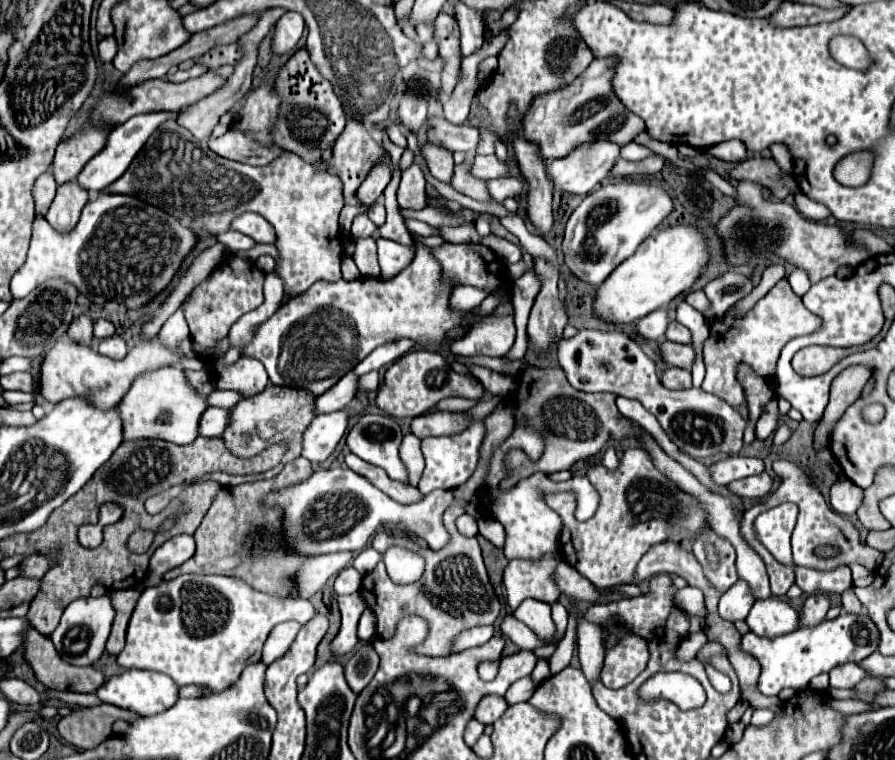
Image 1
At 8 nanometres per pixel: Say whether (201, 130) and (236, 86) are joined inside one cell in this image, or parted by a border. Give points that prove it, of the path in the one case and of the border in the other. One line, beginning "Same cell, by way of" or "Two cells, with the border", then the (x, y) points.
Same cell, by way of (215, 106)

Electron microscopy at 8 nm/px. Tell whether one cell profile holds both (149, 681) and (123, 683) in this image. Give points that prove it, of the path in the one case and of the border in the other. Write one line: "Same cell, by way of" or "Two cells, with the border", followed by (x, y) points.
Same cell, by way of (136, 678)

